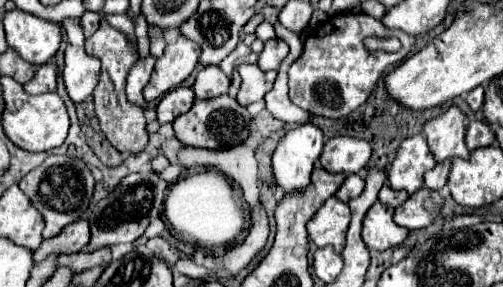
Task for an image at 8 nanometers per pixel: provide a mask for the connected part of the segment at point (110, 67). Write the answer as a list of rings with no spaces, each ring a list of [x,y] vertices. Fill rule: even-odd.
[[[101,20],[99,30],[91,38],[85,40],[85,50],[89,52],[89,56],[95,56],[101,60],[101,80],[93,92],[93,98],[95,98],[95,114],[101,122],[103,134],[123,154],[125,152],[131,152],[131,154],[141,152],[143,146],[147,144],[143,108],[137,104],[131,104],[125,94],[125,78],[139,56],[137,44],[133,44],[123,32],[111,28],[105,20]]]

